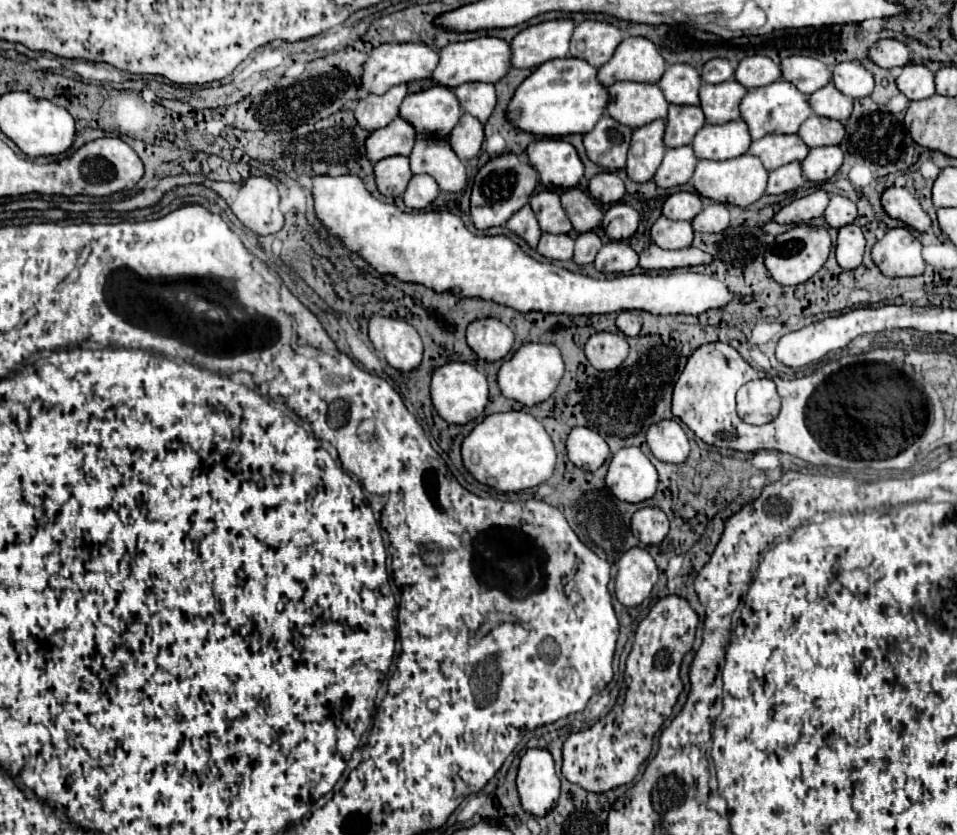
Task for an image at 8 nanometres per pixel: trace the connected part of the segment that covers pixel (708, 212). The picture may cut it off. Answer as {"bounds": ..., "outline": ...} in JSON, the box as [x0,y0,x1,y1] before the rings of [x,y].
{"bounds":[692,203,730,233],"outline":[[[712,203],[708,207],[704,207],[694,219],[692,219],[692,227],[694,231],[700,233],[720,233],[730,225],[728,219],[728,207],[724,203]]]}

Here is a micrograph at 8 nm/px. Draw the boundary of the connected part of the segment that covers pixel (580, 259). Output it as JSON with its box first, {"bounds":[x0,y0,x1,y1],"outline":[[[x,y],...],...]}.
{"bounds":[574,231,602,265],"outline":[[[588,231],[588,233],[580,233],[576,237],[576,247],[574,247],[574,261],[578,265],[588,265],[594,261],[596,253],[600,251],[602,247],[602,241],[600,237],[594,233],[594,231]]]}

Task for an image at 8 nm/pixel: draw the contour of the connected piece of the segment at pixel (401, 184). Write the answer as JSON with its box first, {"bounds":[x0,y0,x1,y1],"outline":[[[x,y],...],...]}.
{"bounds":[374,155,412,197],"outline":[[[394,155],[394,157],[380,159],[374,165],[374,175],[376,175],[376,185],[382,195],[386,197],[402,195],[408,187],[408,181],[412,179],[408,157]]]}

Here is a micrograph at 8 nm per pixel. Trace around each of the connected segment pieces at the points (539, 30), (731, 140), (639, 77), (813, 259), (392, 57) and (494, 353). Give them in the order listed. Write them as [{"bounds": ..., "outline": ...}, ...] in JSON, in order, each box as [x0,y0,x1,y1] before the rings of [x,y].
[{"bounds":[512,19,574,67],"outline":[[[552,19],[526,27],[512,39],[512,65],[536,67],[550,59],[568,57],[574,27],[570,19]]]},{"bounds":[694,121,752,161],"outline":[[[728,121],[724,125],[704,125],[694,137],[694,153],[698,159],[726,161],[740,157],[752,145],[748,125],[738,121]]]},{"bounds":[598,37,666,87],"outline":[[[626,37],[614,57],[600,67],[598,81],[606,87],[618,81],[658,83],[664,71],[666,61],[652,41],[646,37]]]},{"bounds":[764,225,832,285],"outline":[[[796,225],[788,229],[786,233],[778,235],[772,243],[772,247],[766,249],[764,263],[768,273],[780,283],[780,285],[798,285],[808,281],[814,273],[820,271],[820,267],[826,263],[828,253],[832,249],[832,239],[826,227],[812,227],[812,225]]]},{"bounds":[362,43,440,95],"outline":[[[388,43],[372,49],[370,57],[364,63],[364,75],[362,75],[362,87],[370,93],[382,95],[390,87],[410,81],[420,81],[432,77],[432,71],[436,69],[440,61],[440,49],[430,47],[426,43]]]},{"bounds":[466,319,514,361],"outline":[[[476,319],[466,329],[470,349],[484,361],[502,359],[514,345],[514,333],[498,319]]]}]

